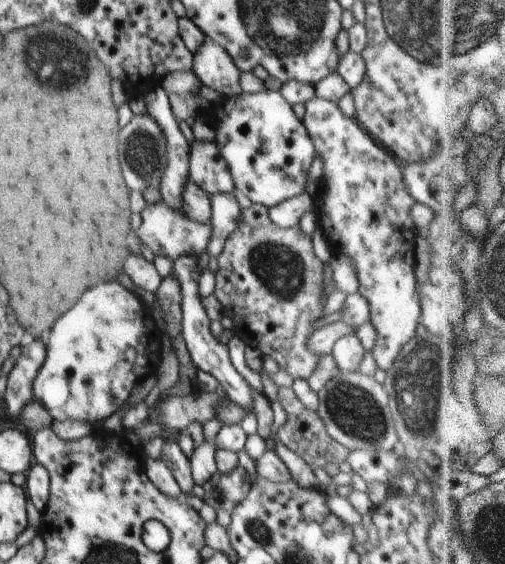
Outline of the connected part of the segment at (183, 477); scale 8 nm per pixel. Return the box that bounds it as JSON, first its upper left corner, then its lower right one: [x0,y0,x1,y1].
[160,438,196,495]

